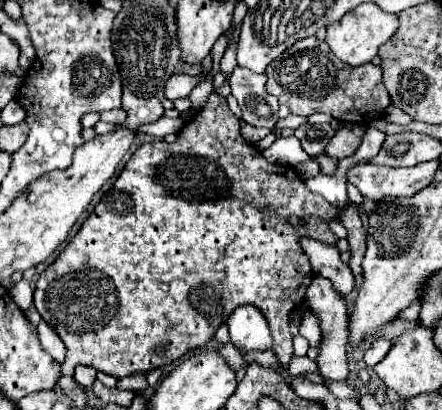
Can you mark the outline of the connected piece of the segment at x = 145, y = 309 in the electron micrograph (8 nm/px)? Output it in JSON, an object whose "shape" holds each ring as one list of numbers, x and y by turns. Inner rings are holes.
{"shape":[[212,92,212,96,206,100,206,104,198,112,198,116,194,116,190,122,186,122,184,128,178,132,178,140,174,144,166,144,166,142,158,140,158,142,142,144,132,154,132,158,128,160,128,164,120,172,118,180,114,182,114,186,108,190,108,194,102,196,102,200,98,202,94,212,86,218,86,222,82,224,82,228,78,230,74,240,40,274,40,278,36,282,36,290,34,290,34,306,40,312,42,320,48,322,58,332,58,336,64,340,64,344,68,348,66,360,62,364,62,374,64,376,72,376,74,368,80,366,80,364,92,366,92,368,96,368,96,370,100,370,104,374,114,376,114,378,124,378,124,376,138,374,138,372,146,374,146,372,150,372,154,368,164,368,164,366,176,362,186,352,208,344,210,338,214,336,214,332,234,312,234,308,244,306,244,304,252,304,264,314,264,318,270,324,272,338,274,338,272,352,276,354,276,358,280,362,280,368,276,368,276,372,282,376,282,380,288,386,292,384,292,376,288,374,288,364,290,364,290,360,294,356,294,350,292,350,292,334,288,330,288,324,290,324,294,308,304,302,306,286,312,280,310,260,308,260,308,256,304,256,300,240,302,238,314,238,314,240,324,242,324,244,336,244,338,236,328,228,328,222,334,220,338,212,320,194,310,194,310,190,306,190,306,186,304,186,304,180,296,174,296,170,292,166,270,164,256,148,252,148,240,136,238,130,240,130,238,118,230,112,230,108,226,104,226,98],[290,216,302,218,302,226,300,228,292,226,288,222],[90,270,100,270,102,274,74,274,74,272,90,272]]}

